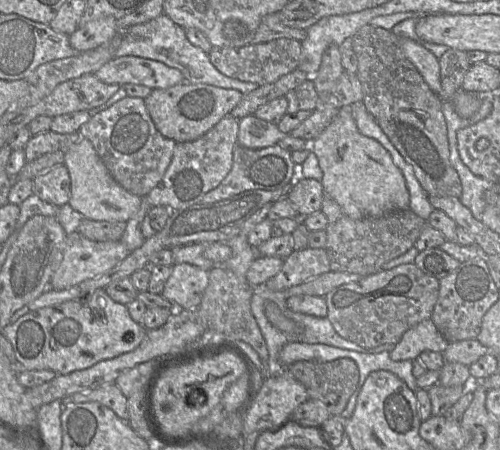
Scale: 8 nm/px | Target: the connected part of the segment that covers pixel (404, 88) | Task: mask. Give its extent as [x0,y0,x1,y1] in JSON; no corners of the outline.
[351,25,462,198]

